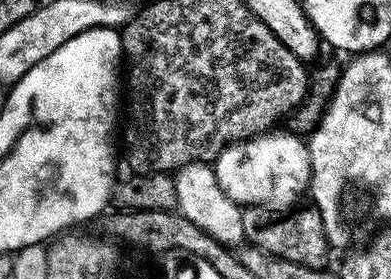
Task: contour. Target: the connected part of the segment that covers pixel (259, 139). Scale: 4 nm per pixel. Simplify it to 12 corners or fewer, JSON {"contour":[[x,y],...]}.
{"contour":[[269,131],[214,162],[241,207],[280,205],[309,188],[308,142]]}

